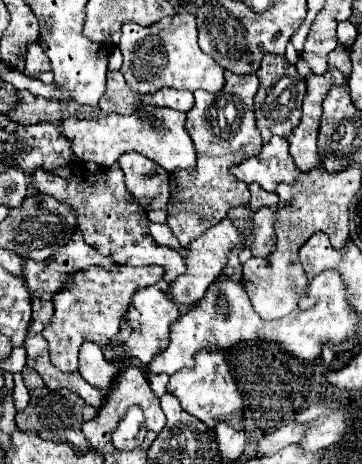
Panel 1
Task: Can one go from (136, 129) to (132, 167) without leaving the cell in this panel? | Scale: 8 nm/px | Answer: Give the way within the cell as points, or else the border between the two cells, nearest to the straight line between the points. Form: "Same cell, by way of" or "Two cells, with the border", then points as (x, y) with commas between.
Two cells, with the border (117, 163), (117, 160), (125, 152), (138, 152), (150, 158), (170, 173)

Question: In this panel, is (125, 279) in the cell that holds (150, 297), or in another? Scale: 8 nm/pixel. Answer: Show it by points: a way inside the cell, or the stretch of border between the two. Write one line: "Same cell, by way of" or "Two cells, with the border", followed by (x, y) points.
Two cells, with the border (116, 339), (120, 332), (121, 320), (131, 303), (133, 294), (139, 288), (156, 286)

